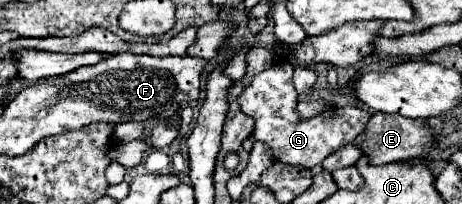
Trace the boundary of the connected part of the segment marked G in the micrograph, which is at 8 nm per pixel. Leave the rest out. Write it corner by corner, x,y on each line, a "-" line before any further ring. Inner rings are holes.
287,62
257,74
251,80
251,84
245,86
245,90
241,92
239,104
247,116
255,118
253,138
269,144
269,148
275,150
275,160
285,162
285,164
303,166
303,168
313,168
315,164
321,164
339,146
353,142
357,134
365,130
365,124
371,118
371,114
367,114
361,108
353,108
353,106
343,106
343,108
333,106
325,110
325,116
317,116
311,120
299,120
295,112
297,94
295,94
291,76
293,76
293,66

